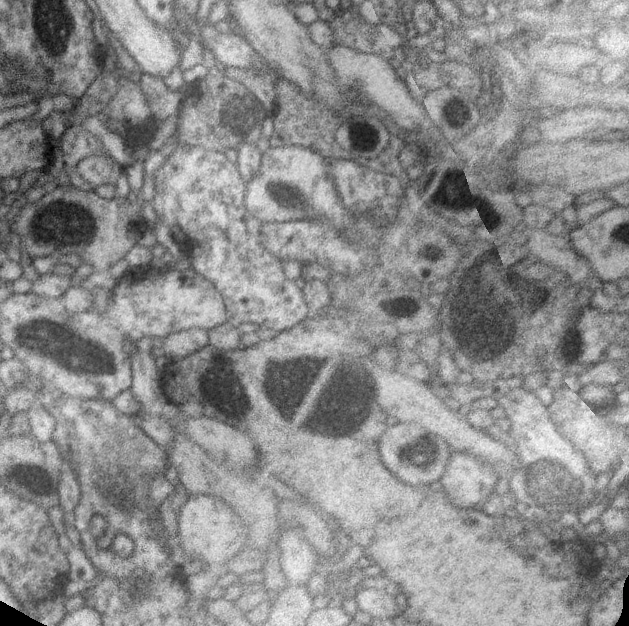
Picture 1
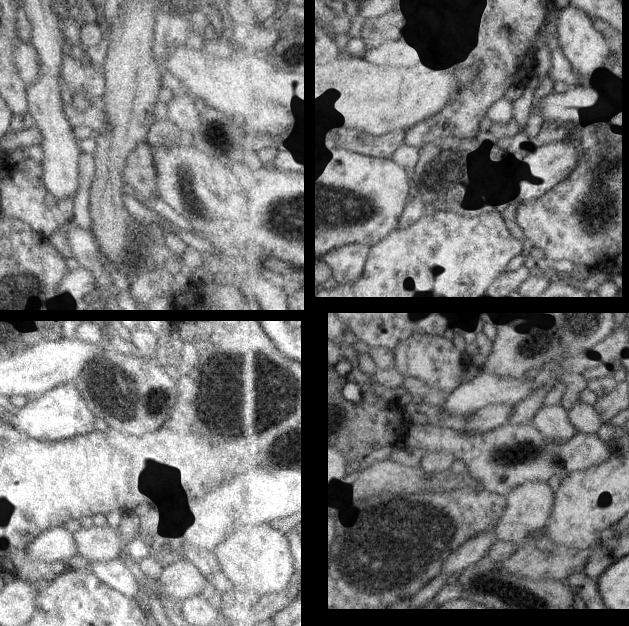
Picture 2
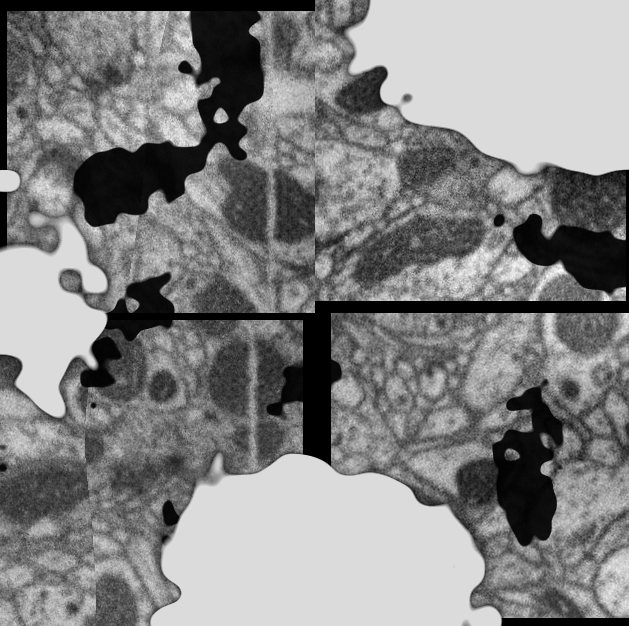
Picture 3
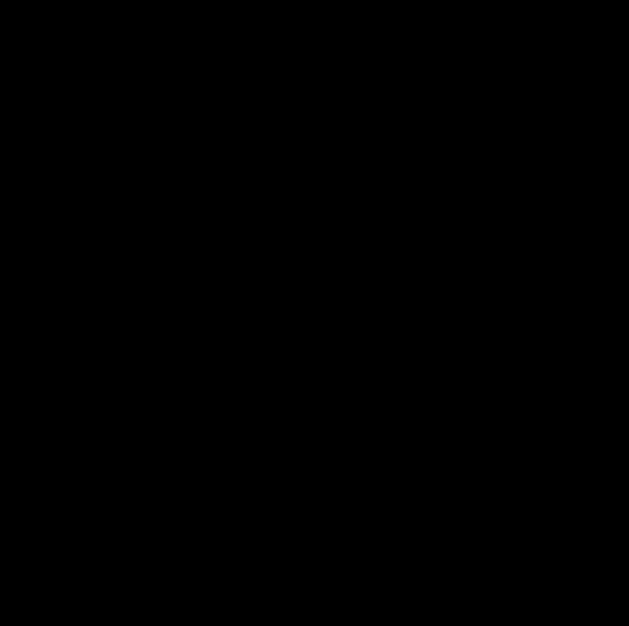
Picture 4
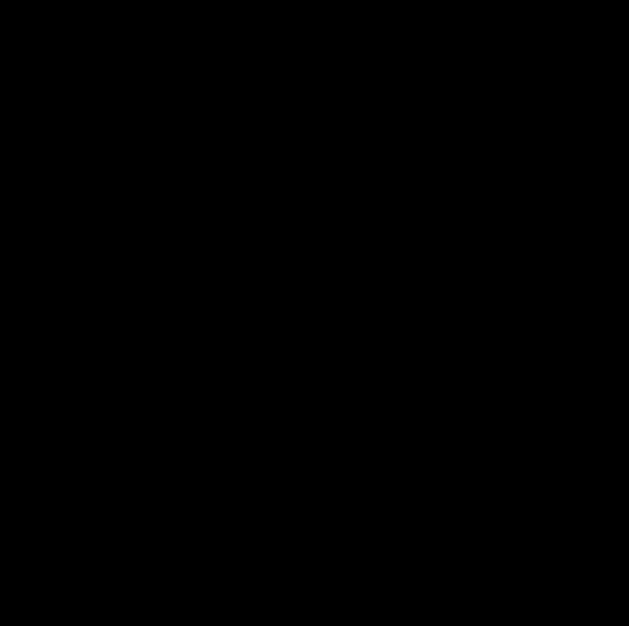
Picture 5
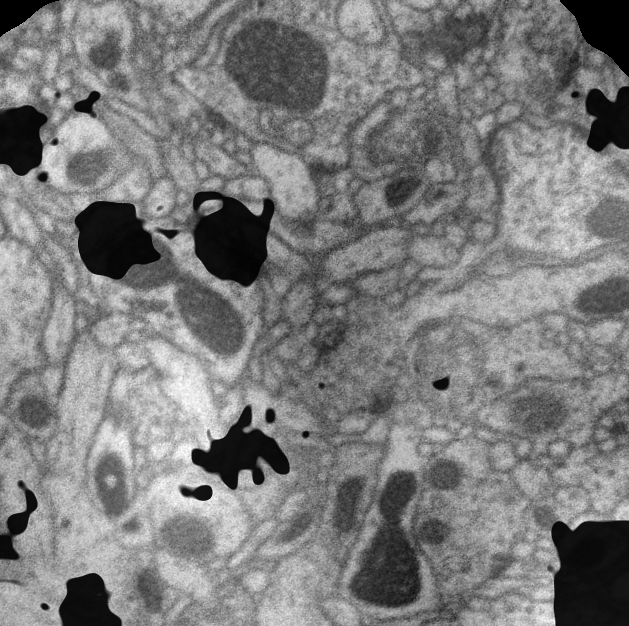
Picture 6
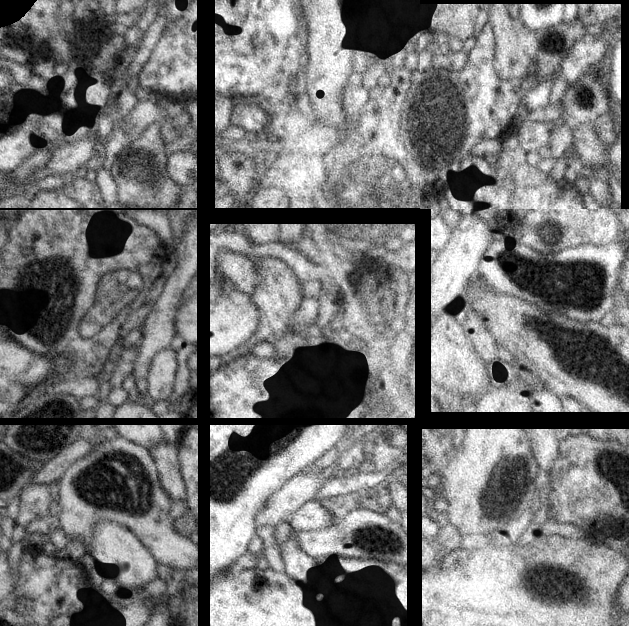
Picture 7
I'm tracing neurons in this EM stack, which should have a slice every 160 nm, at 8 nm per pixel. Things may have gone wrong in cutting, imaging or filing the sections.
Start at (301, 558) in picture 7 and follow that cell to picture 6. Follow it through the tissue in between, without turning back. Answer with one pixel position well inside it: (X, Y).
(112, 329)

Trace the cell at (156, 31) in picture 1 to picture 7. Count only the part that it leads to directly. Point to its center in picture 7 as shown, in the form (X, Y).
(229, 322)

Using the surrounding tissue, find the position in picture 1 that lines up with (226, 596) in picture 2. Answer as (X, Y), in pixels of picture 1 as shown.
(235, 577)

